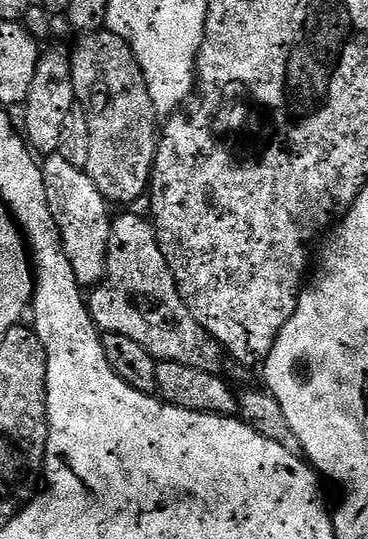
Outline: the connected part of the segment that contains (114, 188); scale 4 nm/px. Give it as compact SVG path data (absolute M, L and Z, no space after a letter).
M93 32L83 34L78 37L75 48L70 49L71 53L71 77L73 78L73 90L75 91L75 99L78 107L85 110L87 121L89 122L89 162L86 171L89 178L93 178L93 186L97 186L97 190L101 190L101 194L112 205L127 204L123 206L131 206L134 200L139 200L148 195L149 185L151 182L151 171L155 168L155 150L157 147L157 124L155 128L155 120L157 121L157 113L153 106L153 98L149 98L149 86L145 86L145 74L141 74L141 66L137 62L137 58L133 54L130 44L127 44L117 34L108 32Z

